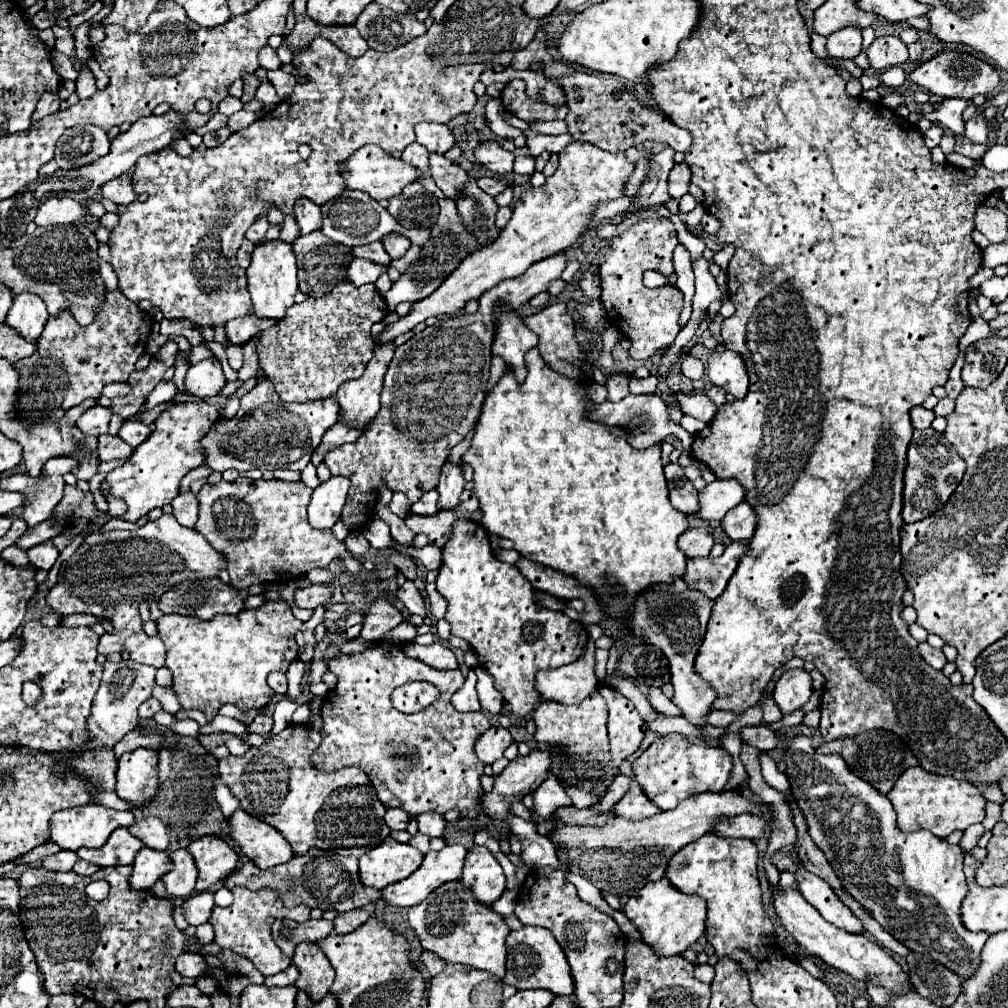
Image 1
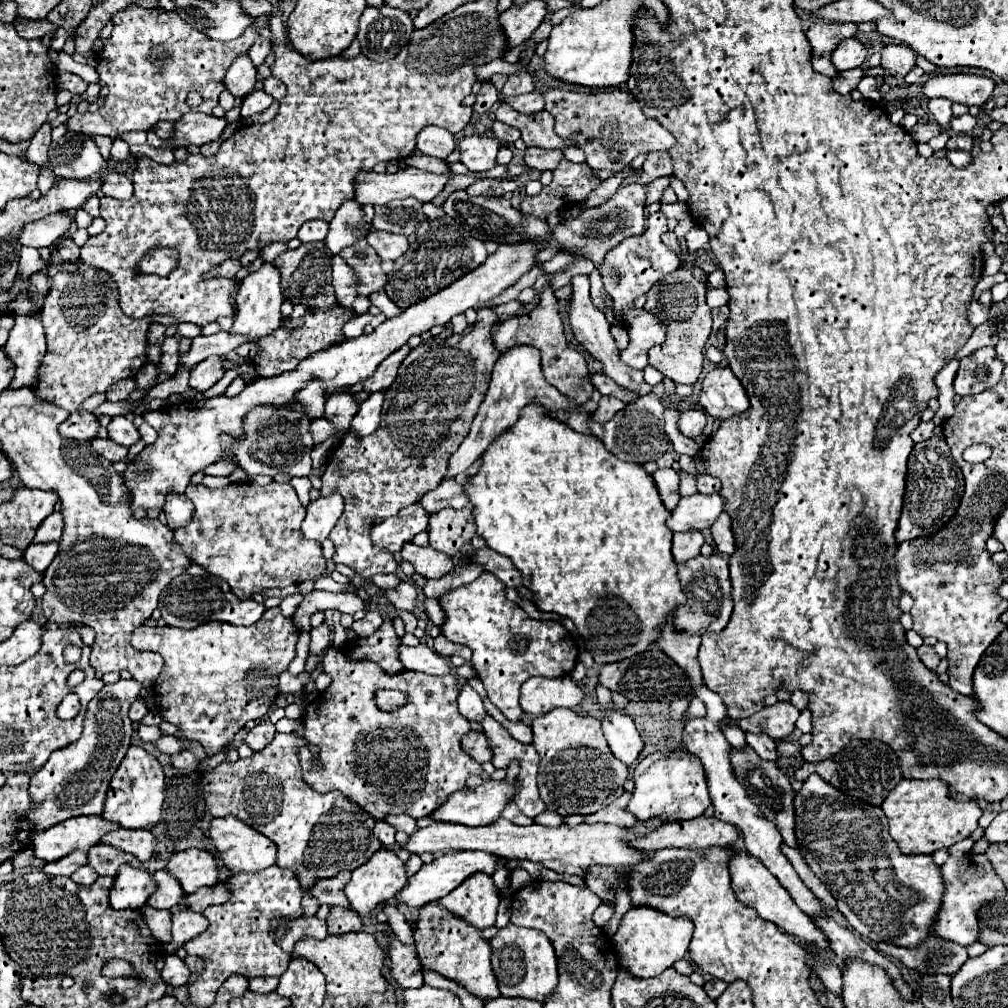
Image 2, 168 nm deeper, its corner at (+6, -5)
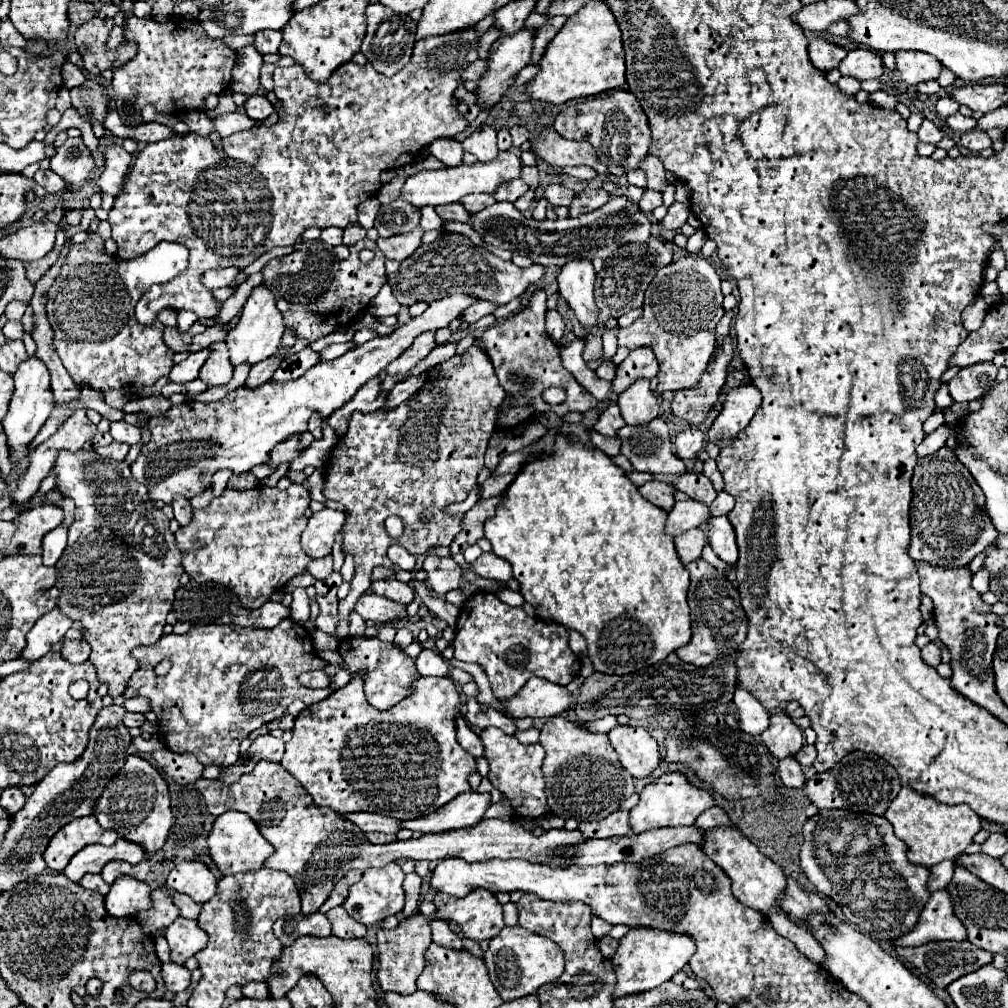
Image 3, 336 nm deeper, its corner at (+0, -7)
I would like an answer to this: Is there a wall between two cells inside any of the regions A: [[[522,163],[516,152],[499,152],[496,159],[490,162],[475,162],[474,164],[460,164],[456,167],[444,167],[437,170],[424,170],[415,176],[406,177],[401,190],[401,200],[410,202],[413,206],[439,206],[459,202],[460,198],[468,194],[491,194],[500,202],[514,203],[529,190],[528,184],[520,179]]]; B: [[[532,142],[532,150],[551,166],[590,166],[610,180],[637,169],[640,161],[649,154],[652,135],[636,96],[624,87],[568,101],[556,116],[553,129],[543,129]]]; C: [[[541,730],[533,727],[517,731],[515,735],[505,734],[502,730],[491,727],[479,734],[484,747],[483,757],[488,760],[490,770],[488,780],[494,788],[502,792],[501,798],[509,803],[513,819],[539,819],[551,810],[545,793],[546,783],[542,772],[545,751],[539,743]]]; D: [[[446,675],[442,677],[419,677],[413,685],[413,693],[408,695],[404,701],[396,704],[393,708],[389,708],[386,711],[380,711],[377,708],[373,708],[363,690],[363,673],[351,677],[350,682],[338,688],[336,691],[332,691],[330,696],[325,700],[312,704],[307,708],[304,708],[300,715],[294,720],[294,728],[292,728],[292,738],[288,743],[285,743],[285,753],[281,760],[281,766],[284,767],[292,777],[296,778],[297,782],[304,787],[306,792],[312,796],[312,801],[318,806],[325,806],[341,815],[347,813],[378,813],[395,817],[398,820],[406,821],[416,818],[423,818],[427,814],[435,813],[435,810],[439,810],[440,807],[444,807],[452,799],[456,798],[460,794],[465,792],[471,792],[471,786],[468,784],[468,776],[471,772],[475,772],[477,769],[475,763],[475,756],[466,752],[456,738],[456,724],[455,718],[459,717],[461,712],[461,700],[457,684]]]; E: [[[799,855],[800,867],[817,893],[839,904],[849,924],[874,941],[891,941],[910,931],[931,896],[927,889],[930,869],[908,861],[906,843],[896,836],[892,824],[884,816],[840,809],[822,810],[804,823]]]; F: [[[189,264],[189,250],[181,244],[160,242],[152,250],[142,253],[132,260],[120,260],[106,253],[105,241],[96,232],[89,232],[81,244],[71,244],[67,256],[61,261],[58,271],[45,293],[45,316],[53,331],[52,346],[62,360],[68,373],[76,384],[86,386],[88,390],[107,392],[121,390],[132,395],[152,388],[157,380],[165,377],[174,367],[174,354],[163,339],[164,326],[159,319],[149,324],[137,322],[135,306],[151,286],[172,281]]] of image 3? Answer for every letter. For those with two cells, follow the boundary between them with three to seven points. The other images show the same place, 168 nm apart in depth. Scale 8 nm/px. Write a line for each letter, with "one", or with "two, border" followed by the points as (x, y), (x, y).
A: two, border (519, 178), (511, 179), (503, 184), (493, 195)
B: two, border (553, 129), (565, 138), (585, 140), (593, 148), (595, 154), (606, 166), (612, 177)
C: two, border (515, 734), (515, 737), (522, 743), (538, 743)
D: one
E: one
F: one

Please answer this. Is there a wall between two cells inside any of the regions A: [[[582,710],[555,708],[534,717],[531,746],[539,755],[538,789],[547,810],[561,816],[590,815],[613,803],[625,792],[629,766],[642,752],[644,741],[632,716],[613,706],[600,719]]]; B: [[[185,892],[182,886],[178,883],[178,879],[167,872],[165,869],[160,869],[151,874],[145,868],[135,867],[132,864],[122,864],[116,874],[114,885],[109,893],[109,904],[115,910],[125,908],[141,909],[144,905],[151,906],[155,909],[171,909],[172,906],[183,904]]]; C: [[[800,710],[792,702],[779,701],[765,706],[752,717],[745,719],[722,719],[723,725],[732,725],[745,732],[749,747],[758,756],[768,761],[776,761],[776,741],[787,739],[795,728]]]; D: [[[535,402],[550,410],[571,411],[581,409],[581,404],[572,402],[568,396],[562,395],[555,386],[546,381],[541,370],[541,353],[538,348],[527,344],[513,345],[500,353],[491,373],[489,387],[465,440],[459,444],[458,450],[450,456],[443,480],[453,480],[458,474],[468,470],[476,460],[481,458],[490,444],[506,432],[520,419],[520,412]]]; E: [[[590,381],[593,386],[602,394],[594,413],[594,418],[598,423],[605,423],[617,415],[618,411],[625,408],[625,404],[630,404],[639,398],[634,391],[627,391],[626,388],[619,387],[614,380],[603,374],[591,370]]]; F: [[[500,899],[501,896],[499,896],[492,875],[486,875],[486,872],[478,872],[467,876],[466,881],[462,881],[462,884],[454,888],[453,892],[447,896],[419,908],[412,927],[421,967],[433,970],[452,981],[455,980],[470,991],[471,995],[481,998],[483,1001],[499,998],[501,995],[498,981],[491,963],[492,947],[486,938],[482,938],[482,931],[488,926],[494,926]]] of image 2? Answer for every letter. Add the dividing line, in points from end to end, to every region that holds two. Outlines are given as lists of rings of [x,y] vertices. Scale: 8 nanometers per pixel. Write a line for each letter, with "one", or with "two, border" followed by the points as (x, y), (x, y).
A: two, border (600, 718), (600, 727), (609, 749), (628, 767)
B: two, border (153, 874), (152, 877), (156, 886), (148, 896), (147, 904)
C: two, border (745, 732), (764, 732), (775, 741)
D: one
E: two, border (602, 395), (612, 395), (625, 403)
F: two, border (436, 902), (459, 915), (482, 930)

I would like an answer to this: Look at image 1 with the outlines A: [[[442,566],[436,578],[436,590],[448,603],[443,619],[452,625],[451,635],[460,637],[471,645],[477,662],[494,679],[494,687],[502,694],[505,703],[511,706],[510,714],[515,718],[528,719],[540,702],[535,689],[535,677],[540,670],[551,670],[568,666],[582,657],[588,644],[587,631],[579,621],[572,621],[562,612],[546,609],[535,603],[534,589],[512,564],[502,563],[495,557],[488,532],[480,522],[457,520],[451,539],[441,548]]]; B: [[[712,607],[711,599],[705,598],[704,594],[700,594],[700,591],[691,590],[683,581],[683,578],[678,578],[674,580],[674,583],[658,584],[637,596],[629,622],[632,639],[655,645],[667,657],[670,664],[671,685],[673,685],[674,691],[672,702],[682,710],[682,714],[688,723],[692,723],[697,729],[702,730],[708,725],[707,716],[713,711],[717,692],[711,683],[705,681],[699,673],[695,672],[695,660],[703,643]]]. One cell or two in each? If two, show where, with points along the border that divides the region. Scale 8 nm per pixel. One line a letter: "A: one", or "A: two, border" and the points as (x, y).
A: one
B: one

